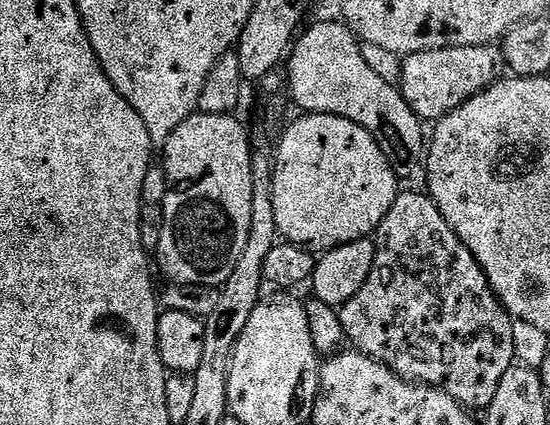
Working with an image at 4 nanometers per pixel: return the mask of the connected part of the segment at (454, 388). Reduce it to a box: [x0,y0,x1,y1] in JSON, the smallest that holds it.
[339,192,515,408]

